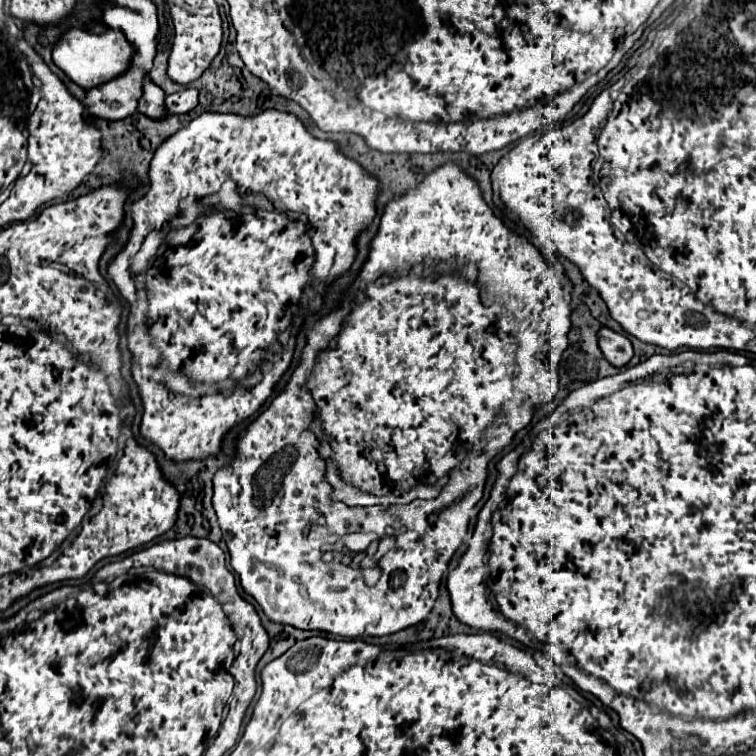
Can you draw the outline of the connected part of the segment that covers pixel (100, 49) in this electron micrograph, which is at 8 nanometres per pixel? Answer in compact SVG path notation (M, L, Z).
M69 28L69 30L65 30L61 34L57 44L53 46L53 62L75 84L79 84L81 88L89 90L93 86L105 84L105 82L113 80L115 76L123 74L129 68L129 64L131 64L135 48L139 48L139 46L137 44L129 44L121 30L105 30L101 34L95 34L95 32L85 30L85 28Z

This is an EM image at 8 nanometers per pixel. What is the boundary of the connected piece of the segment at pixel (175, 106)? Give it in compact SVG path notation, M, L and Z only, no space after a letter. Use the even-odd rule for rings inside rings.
M183 88L181 92L175 92L171 96L165 98L165 104L167 104L167 110L171 110L171 114L187 114L189 110L193 110L197 106L197 100L199 98L199 90L197 88Z

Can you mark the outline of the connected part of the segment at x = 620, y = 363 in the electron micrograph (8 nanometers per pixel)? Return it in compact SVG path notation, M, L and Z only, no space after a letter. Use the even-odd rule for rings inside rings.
M605 326L599 330L599 348L605 354L605 358L617 368L623 368L633 358L633 346L629 338Z

